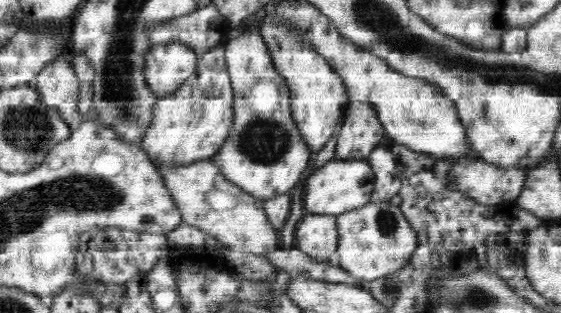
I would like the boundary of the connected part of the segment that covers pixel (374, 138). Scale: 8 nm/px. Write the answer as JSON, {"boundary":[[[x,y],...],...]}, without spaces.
{"boundary":[[[356,100],[346,105],[334,153],[336,160],[366,159],[382,141],[385,131],[376,116],[376,108]]]}

